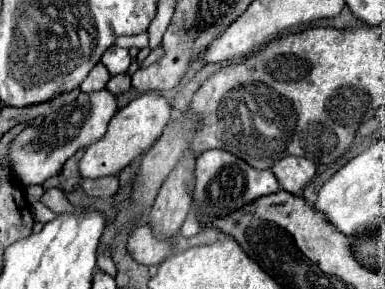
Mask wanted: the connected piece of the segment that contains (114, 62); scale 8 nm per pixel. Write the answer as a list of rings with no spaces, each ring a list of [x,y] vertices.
[[[111,46],[111,48],[107,48],[107,52],[103,54],[101,64],[109,70],[111,76],[125,74],[127,68],[129,68],[129,64],[131,64],[129,50],[125,50],[125,48],[117,48],[117,46]]]

